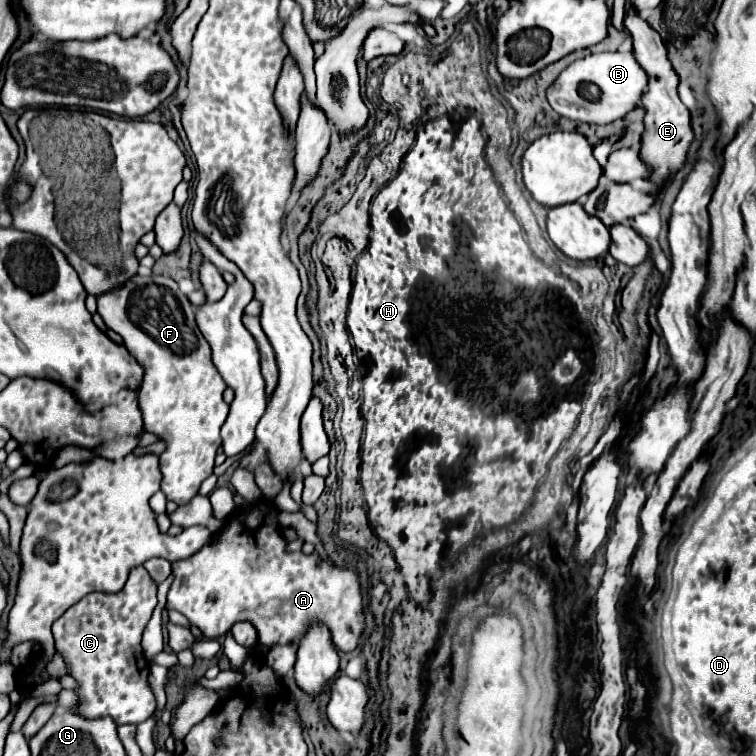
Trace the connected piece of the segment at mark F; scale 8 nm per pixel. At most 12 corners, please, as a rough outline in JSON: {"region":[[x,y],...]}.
{"region":[[166,276],[96,296],[144,366],[162,492],[188,504],[228,416],[194,308]]}

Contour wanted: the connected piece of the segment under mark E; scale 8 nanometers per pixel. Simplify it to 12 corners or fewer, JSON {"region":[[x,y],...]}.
{"region":[[628,2],[624,26],[650,78],[640,150],[652,182],[680,170],[694,138],[660,34]]}

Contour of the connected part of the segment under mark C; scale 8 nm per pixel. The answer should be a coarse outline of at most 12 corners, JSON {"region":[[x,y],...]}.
{"region":[[144,566],[54,622],[78,714],[144,722],[156,696]]}

